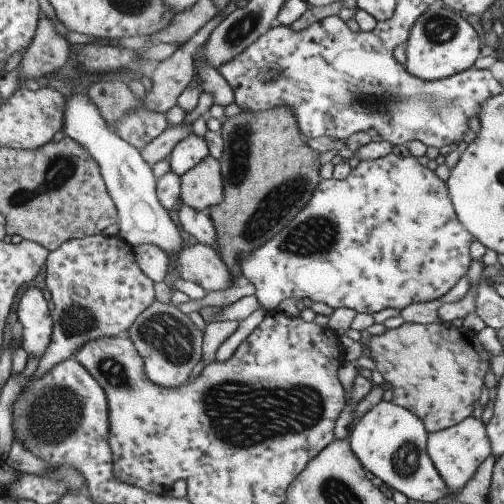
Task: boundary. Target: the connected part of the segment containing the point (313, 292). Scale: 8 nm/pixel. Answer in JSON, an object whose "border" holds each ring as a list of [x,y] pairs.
{"border":[[[393,153],[380,157],[376,160],[360,161],[356,168],[344,180],[326,179],[314,195],[312,202],[293,220],[292,223],[267,242],[261,249],[251,253],[242,253],[239,264],[242,267],[245,280],[252,282],[256,286],[256,296],[260,305],[269,312],[278,311],[278,306],[286,298],[297,300],[310,298],[313,302],[324,302],[334,309],[352,309],[357,313],[368,313],[373,315],[384,309],[393,309],[400,312],[411,304],[427,303],[437,301],[452,290],[452,287],[469,272],[471,262],[469,246],[474,240],[468,229],[458,220],[454,205],[450,200],[447,183],[438,178],[436,172],[418,162],[416,157],[410,156],[402,158]]]}

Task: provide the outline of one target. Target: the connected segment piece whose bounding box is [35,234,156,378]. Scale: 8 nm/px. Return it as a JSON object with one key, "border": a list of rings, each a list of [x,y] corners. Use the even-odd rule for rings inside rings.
{"border":[[[120,234],[111,237],[92,235],[83,239],[72,239],[63,244],[57,251],[51,251],[47,262],[47,288],[51,292],[55,309],[55,332],[52,342],[40,360],[39,369],[35,376],[44,378],[56,368],[57,364],[65,360],[76,358],[88,343],[104,339],[105,337],[122,337],[130,334],[140,315],[143,315],[156,302],[156,281],[139,265],[136,248]]]}

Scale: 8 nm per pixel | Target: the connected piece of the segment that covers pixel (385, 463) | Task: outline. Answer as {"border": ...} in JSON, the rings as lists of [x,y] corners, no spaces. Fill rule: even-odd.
{"border":[[[384,400],[358,419],[350,434],[350,445],[364,468],[388,487],[404,494],[410,501],[436,503],[447,497],[448,488],[426,452],[428,436],[430,432],[416,414]]]}

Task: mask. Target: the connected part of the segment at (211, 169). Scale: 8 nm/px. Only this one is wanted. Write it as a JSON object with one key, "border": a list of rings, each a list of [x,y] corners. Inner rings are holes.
{"border":[[[212,154],[183,176],[182,202],[196,210],[210,212],[225,196],[223,164]]]}

